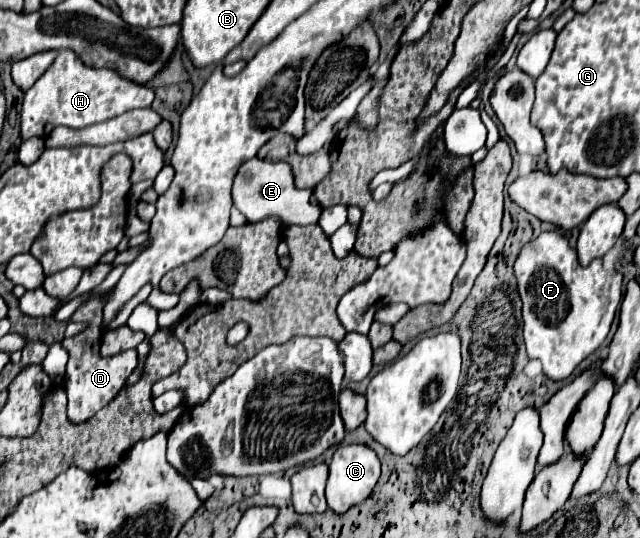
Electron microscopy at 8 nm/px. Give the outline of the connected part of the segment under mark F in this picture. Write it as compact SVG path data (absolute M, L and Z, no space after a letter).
M543 232L523 246L515 262L515 278L523 300L527 356L543 364L543 374L549 380L563 382L607 338L621 306L623 276L617 270L605 270L601 260L593 260L583 268L577 252L559 232Z

